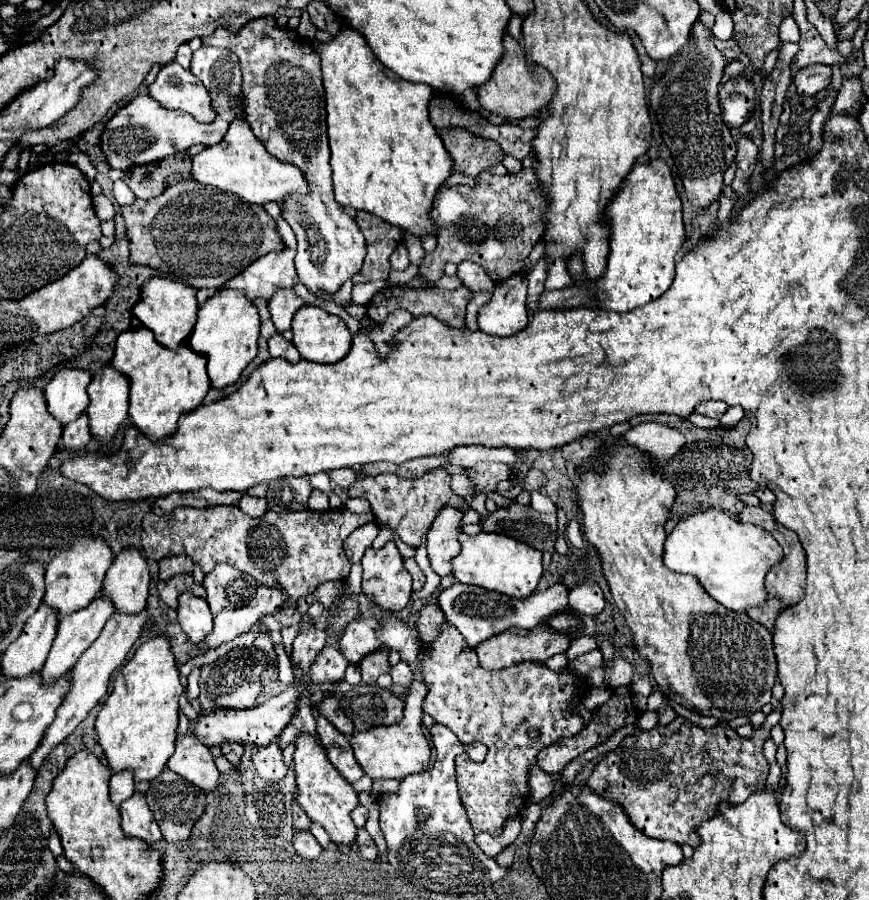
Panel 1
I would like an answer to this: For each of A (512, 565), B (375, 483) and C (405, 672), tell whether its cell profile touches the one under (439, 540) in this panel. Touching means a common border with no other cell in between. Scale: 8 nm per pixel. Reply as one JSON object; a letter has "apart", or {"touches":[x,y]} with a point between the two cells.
{"A":{"touches":[457,554]},"B":{"touches":[440,511]},"C":"apart"}

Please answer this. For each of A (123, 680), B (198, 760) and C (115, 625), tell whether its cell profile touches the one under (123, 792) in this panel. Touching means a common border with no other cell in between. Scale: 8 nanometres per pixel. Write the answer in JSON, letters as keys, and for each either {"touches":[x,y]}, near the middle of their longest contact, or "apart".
{"A":{"touches":[125,770]},"B":"apart","C":"apart"}

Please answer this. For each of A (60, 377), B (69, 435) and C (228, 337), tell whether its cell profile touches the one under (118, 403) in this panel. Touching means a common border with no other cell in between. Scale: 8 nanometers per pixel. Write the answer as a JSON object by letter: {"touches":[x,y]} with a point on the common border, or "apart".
{"A":{"touches":[87,394]},"B":{"touches":[88,423]},"C":"apart"}

